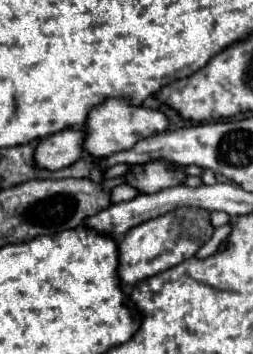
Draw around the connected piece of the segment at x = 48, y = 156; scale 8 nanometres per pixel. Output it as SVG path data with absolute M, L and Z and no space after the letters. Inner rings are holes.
M63 129L55 135L43 139L35 151L37 167L47 167L49 171L57 171L73 165L81 159L85 147L85 129Z

